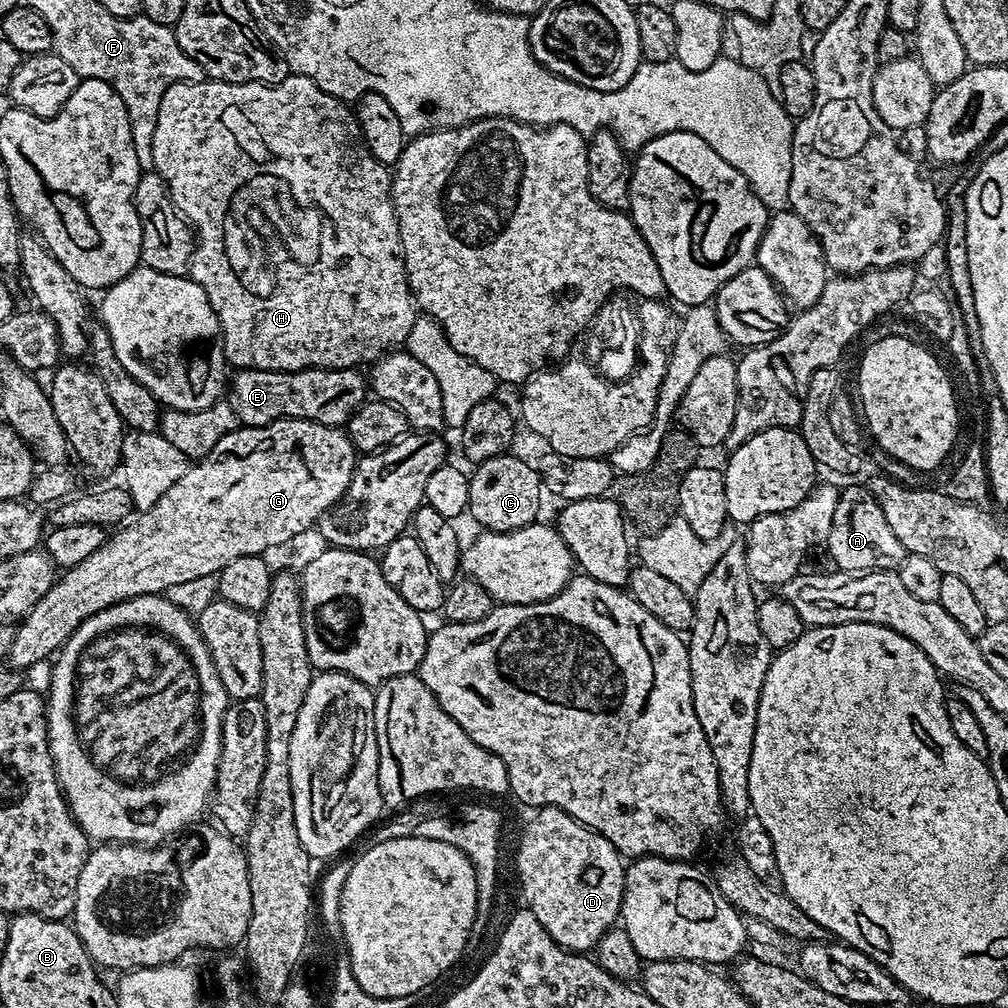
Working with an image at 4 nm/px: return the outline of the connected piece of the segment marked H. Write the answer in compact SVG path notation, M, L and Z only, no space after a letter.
M290 74L282 82L277 84L231 84L221 80L204 79L201 84L175 84L162 94L161 106L158 108L157 126L153 136L153 166L154 170L166 182L168 197L172 199L173 206L180 211L181 216L192 226L194 233L194 247L192 250L192 266L190 278L206 290L206 298L210 298L210 306L214 306L214 314L220 323L220 335L224 345L224 358L233 369L252 369L254 371L302 371L307 368L356 368L362 364L375 362L385 353L399 349L405 343L410 334L410 328L414 326L418 315L415 300L412 299L412 291L408 285L408 275L404 265L402 254L402 242L398 234L398 218L394 214L394 202L392 201L392 172L389 165L380 164L372 155L364 141L360 139L360 127L356 121L353 109L345 101L326 94L310 78Z

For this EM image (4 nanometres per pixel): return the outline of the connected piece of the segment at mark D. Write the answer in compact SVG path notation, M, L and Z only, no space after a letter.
M541 808L524 828L520 845L516 848L516 872L520 875L520 888L524 891L523 903L542 922L546 934L558 946L569 952L588 954L595 949L602 934L613 931L620 918L622 894L624 893L625 861L612 843L584 824L578 823L570 814L557 808Z

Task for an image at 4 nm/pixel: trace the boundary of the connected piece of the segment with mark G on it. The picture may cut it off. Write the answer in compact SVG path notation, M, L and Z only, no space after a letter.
M295 419L276 420L268 425L258 426L257 428L237 427L235 431L222 437L218 444L209 453L206 453L204 457L191 463L187 467L185 474L166 490L154 506L148 510L141 511L134 519L131 519L126 525L117 529L114 532L116 534L111 533L105 539L104 544L90 554L90 558L86 558L85 561L78 563L78 565L72 568L65 569L63 574L55 579L50 590L31 607L15 627L13 642L6 657L9 665L17 670L25 670L24 668L36 665L46 657L46 659L49 659L56 651L63 647L65 641L72 636L72 632L82 621L96 613L100 613L103 609L108 609L111 605L118 604L120 601L133 600L135 597L161 595L171 586L190 582L190 580L196 580L200 577L215 577L226 566L230 566L230 562L234 562L234 558L264 556L267 553L267 548L280 548L283 544L290 543L295 536L302 535L311 524L313 527L329 508L333 508L344 497L344 492L350 486L350 478L356 469L357 459L358 453L356 447L352 444L352 440L348 437L347 431L343 427L322 425L314 420Z

